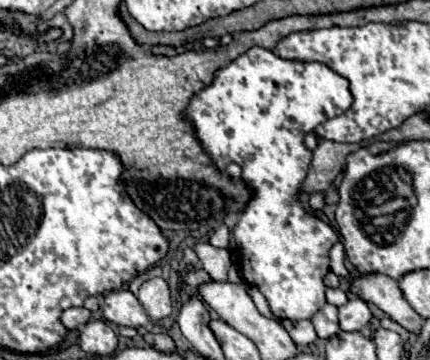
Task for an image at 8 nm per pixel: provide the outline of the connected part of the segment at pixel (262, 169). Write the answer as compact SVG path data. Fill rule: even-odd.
M255 46L227 68L217 70L213 84L199 92L187 108L187 118L195 126L195 136L213 156L217 168L223 170L231 162L241 164L241 180L255 192L233 228L233 234L245 282L257 286L265 294L273 316L279 320L309 320L325 306L323 276L329 270L329 250L337 242L337 234L329 224L305 212L297 200L299 184L305 180L311 162L311 150L305 148L303 136L315 130L323 120L343 114L351 102L349 82L339 74L333 74L327 66L321 66L319 62L289 62L271 50Z

